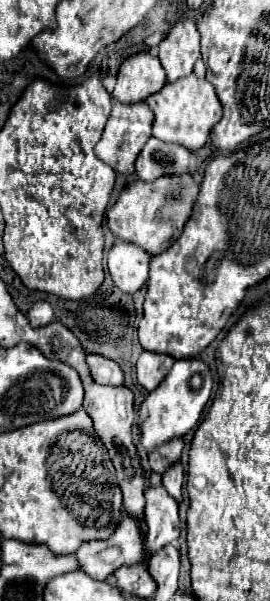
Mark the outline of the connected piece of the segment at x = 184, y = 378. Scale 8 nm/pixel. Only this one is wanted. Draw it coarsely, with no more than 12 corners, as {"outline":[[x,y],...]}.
{"outline":[[201,359],[175,361],[139,407],[143,447],[187,435],[211,397]]}

